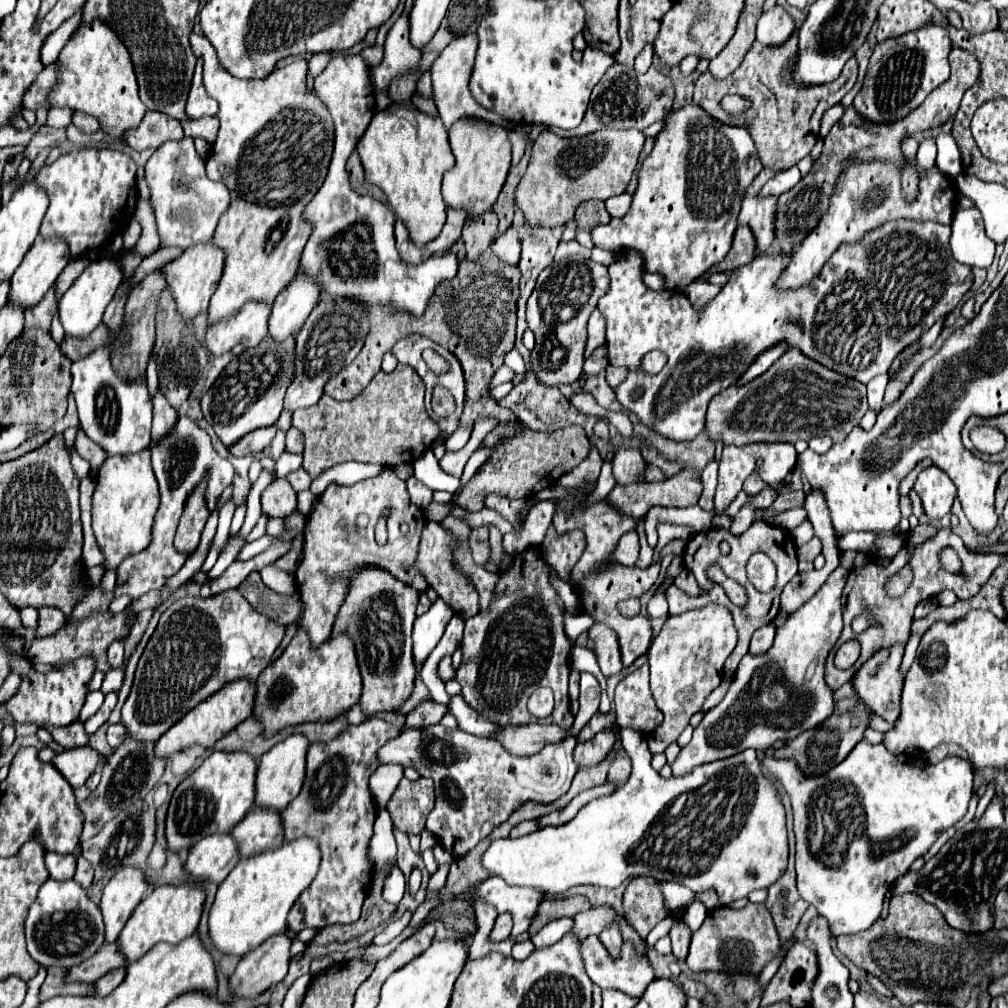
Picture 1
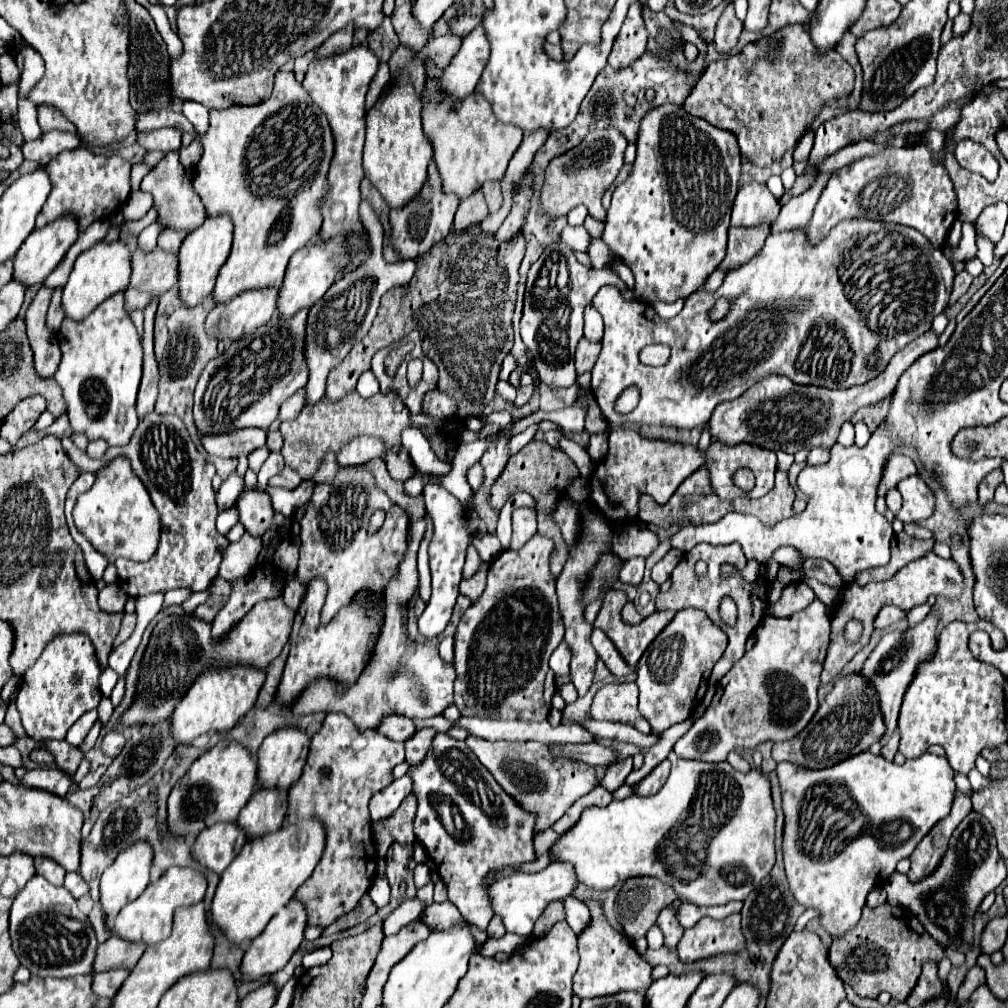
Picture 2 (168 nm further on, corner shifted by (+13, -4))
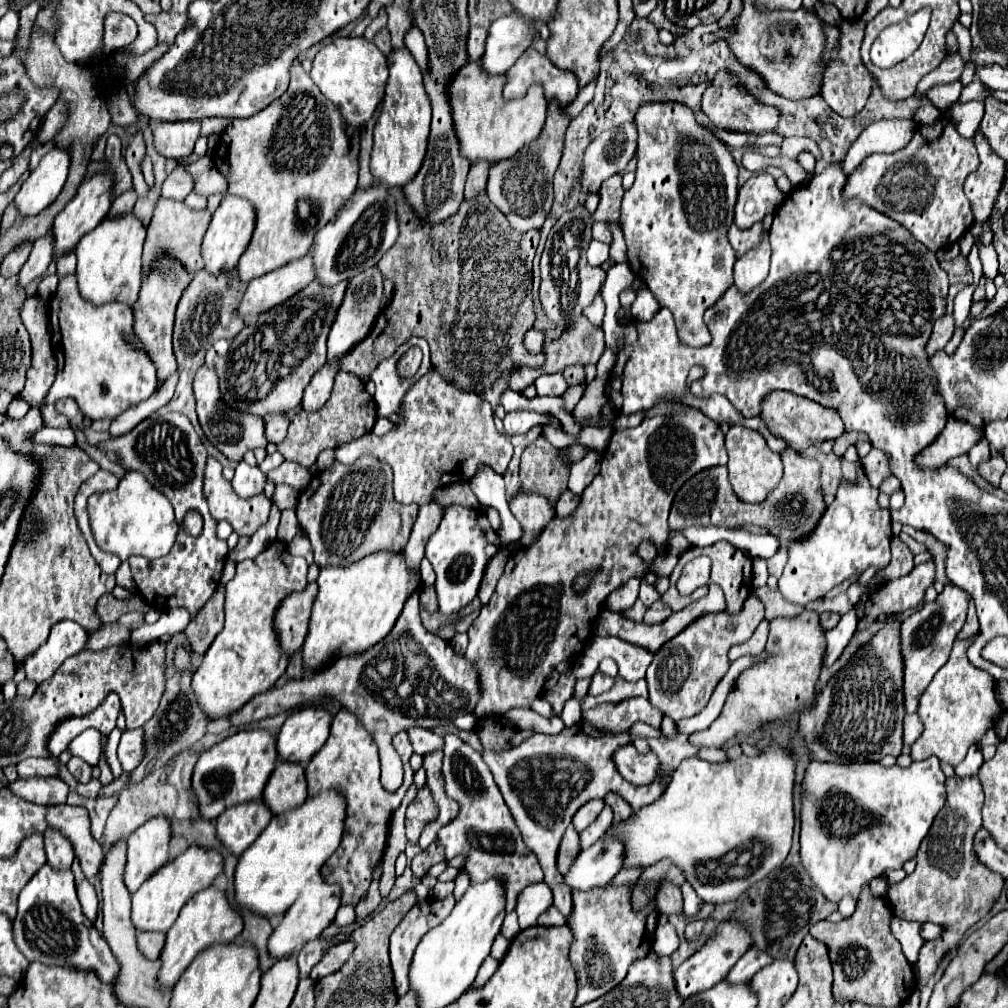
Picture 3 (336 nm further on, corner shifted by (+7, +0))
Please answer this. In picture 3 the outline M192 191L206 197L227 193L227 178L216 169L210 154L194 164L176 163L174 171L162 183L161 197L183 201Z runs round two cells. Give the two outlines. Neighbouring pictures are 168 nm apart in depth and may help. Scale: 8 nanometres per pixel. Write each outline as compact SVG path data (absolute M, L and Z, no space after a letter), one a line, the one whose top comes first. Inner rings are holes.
M210 154L200 157L196 163L184 164L188 173L196 180L194 192L210 197L210 195L227 193L227 178L214 165Z
M176 163L174 171L162 183L161 197L183 201L190 192L194 191L195 178L186 170L185 165Z

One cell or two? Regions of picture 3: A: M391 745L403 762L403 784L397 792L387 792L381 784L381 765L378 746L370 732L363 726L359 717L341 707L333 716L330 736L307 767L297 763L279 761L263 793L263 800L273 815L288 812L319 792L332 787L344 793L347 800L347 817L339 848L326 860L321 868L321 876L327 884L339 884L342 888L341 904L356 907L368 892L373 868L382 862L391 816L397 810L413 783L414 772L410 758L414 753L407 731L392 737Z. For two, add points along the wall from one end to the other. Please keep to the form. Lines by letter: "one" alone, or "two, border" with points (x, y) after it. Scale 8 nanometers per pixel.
A: two, border (305, 767), (304, 777), (308, 796)

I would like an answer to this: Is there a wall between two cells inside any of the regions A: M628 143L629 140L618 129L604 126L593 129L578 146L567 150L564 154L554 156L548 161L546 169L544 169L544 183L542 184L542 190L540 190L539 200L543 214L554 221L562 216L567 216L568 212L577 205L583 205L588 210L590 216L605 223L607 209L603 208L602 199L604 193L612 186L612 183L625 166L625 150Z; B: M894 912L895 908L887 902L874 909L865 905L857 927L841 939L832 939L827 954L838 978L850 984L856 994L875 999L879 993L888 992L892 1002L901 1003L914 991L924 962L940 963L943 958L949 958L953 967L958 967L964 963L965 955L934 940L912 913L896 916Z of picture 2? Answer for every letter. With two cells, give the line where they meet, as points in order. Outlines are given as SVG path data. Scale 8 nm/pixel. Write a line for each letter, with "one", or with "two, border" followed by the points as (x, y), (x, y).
A: one
B: one

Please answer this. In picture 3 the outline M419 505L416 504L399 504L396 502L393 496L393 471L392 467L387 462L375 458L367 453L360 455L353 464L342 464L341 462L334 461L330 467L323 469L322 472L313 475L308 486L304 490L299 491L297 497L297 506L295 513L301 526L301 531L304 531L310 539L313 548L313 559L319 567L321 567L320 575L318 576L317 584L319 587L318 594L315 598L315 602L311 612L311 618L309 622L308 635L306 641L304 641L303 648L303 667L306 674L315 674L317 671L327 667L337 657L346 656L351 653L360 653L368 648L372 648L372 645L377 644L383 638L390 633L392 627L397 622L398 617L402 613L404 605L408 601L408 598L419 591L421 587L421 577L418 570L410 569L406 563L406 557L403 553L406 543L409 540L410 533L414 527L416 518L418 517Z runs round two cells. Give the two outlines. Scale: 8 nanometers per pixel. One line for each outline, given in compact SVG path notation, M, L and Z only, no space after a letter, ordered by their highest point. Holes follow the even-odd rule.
M367 453L360 455L353 464L334 461L330 467L313 475L308 486L299 491L295 513L301 526L310 539L313 559L319 567L333 563L351 563L368 554L379 551L403 551L418 517L419 505L399 504L393 496L393 471L387 462Z
M379 551L351 563L333 563L321 567L319 574L317 580L319 591L311 612L308 635L301 649L306 674L315 674L337 657L364 652L380 642L392 630L408 598L417 593L421 587L418 570L410 569L403 551Z

